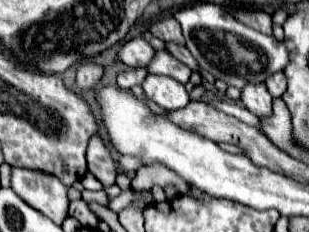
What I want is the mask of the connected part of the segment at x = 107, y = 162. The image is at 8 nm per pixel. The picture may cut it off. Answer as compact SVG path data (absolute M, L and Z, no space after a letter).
M94 135L88 141L88 149L86 149L86 159L88 159L88 171L104 185L110 187L116 181L116 163L112 161L110 149L106 147L106 143Z

